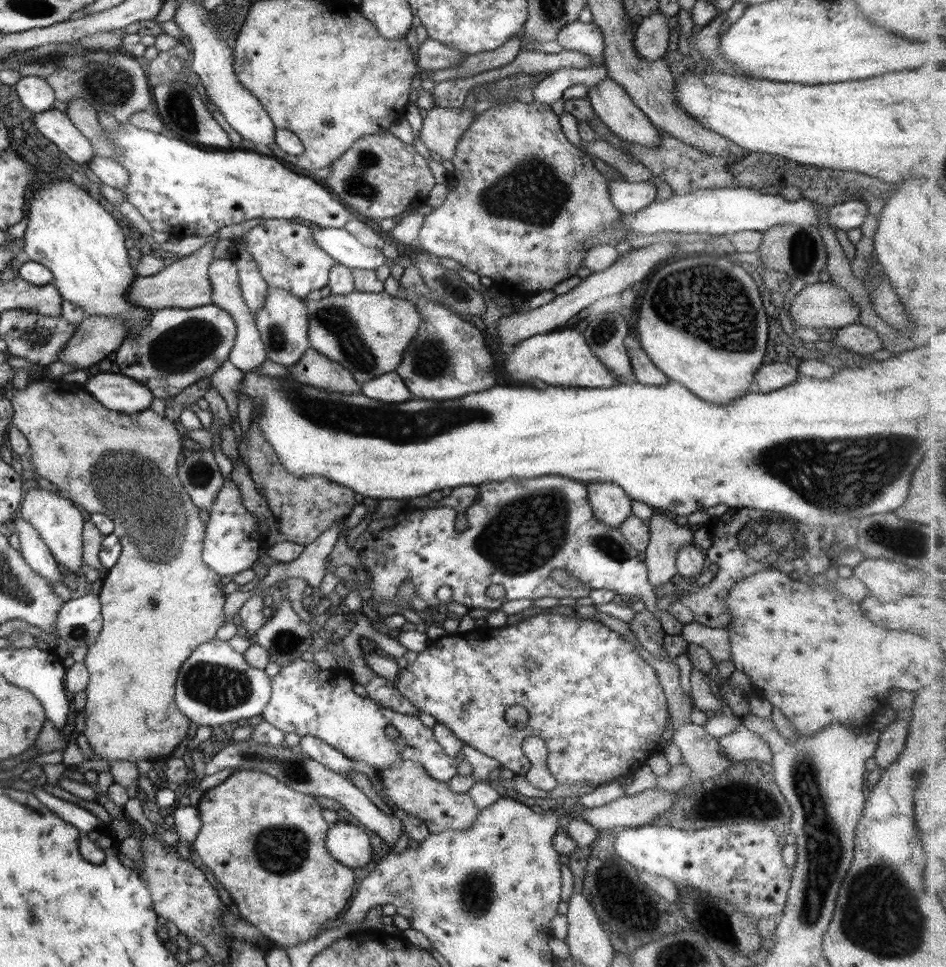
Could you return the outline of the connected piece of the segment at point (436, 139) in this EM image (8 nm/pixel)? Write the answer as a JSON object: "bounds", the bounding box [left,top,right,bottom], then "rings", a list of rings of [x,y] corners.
{"bounds":[418,106,474,160],"rings":[[[434,106],[422,118],[418,138],[428,151],[451,160],[455,146],[474,119],[471,114],[469,109],[462,106],[458,109]]]}

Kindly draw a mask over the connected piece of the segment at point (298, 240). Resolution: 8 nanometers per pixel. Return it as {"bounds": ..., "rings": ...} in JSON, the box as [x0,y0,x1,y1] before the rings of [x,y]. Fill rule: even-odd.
{"bounds":[234,219,336,298],"rings":[[[261,219],[260,224],[249,228],[240,238],[237,237],[234,244],[235,250],[236,246],[243,246],[245,252],[255,260],[255,266],[268,288],[283,288],[285,292],[289,292],[291,296],[297,296],[297,298],[304,298],[311,290],[320,290],[325,287],[328,284],[329,268],[336,264],[327,253],[317,246],[308,226],[291,220]]]}

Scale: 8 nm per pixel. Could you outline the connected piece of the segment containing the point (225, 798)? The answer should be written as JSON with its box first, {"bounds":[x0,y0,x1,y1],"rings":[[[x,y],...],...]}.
{"bounds":[189,770,355,947],"rings":[[[237,770],[231,773],[223,782],[207,789],[200,796],[199,802],[196,804],[196,809],[201,820],[201,827],[195,835],[193,842],[189,844],[193,848],[193,852],[199,856],[202,864],[207,866],[209,872],[215,877],[215,880],[228,892],[232,900],[232,909],[241,919],[249,921],[261,935],[269,938],[273,942],[273,947],[279,946],[295,946],[299,942],[311,940],[317,934],[323,931],[325,922],[329,920],[336,920],[339,914],[345,910],[345,906],[350,902],[349,898],[353,896],[353,884],[355,884],[355,874],[349,867],[339,864],[336,860],[331,858],[331,855],[325,848],[325,835],[329,825],[321,816],[321,807],[318,805],[314,797],[307,794],[299,794],[295,790],[291,790],[285,784],[279,782],[277,779],[263,774],[263,772],[253,772],[253,770]]]}

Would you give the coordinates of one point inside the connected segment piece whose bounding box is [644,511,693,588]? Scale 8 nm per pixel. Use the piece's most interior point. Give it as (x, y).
(666, 537)

